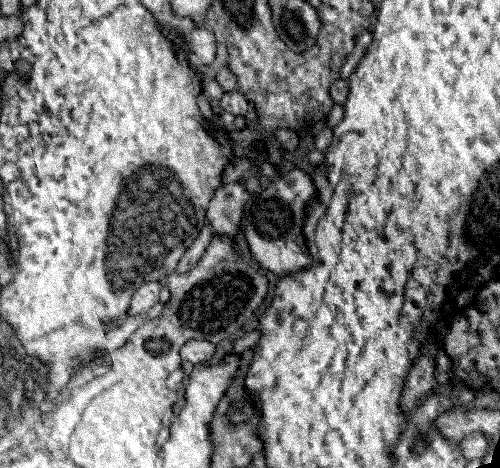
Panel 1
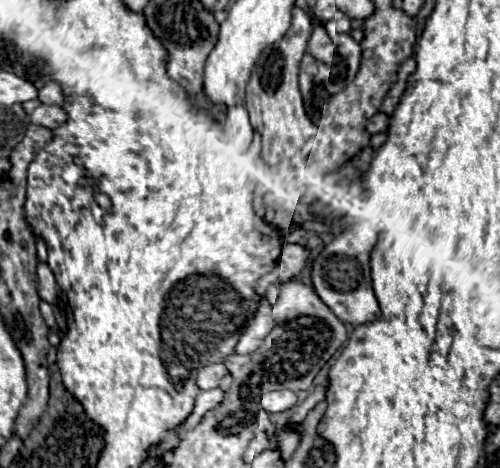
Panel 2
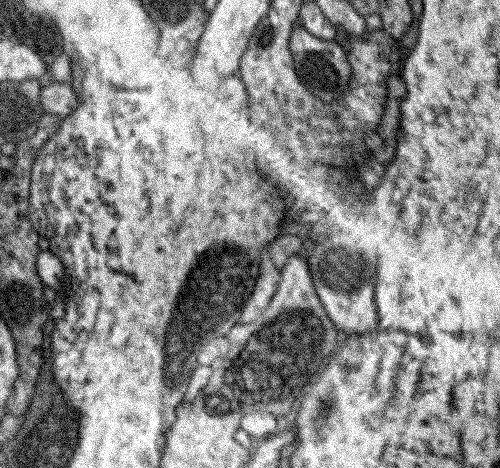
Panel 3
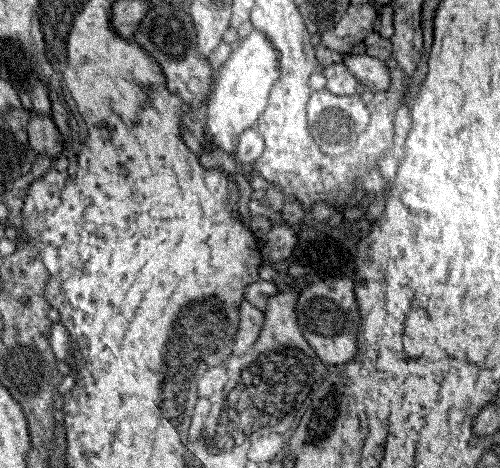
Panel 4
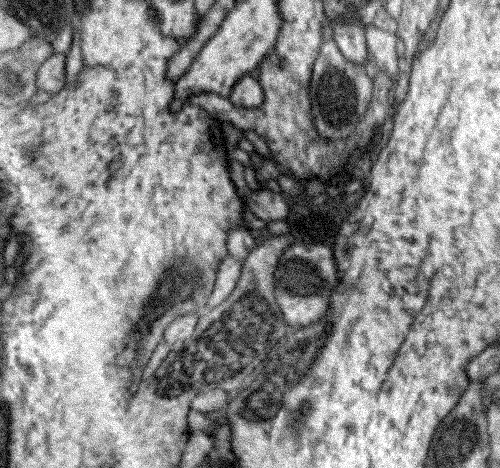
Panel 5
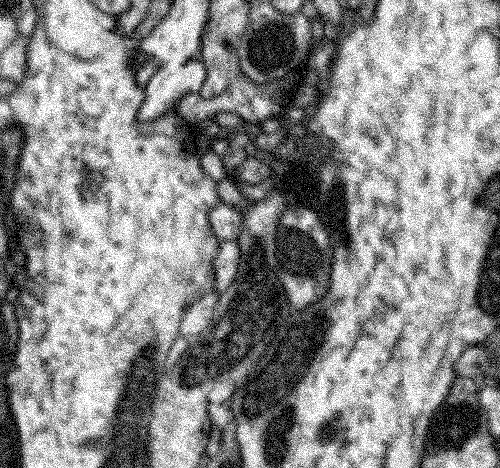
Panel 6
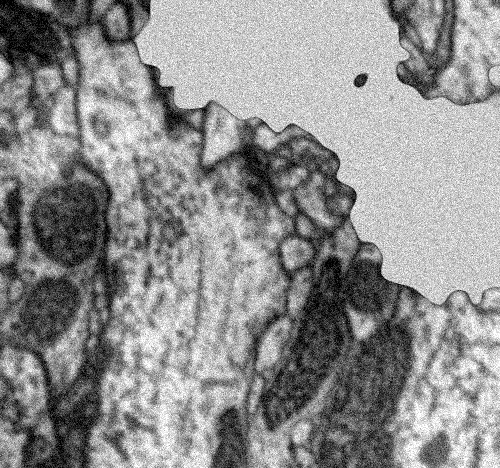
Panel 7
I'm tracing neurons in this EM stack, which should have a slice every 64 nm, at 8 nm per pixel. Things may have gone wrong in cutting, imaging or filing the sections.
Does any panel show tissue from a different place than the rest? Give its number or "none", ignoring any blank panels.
none

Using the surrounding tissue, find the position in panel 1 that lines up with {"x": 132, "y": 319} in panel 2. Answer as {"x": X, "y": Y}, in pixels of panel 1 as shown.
{"x": 83, "y": 227}

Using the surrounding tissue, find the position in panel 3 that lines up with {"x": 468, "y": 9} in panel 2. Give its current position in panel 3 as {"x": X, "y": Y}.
{"x": 449, "y": 38}

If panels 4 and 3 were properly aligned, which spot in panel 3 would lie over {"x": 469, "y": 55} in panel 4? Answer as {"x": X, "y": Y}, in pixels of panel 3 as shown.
{"x": 464, "y": 39}

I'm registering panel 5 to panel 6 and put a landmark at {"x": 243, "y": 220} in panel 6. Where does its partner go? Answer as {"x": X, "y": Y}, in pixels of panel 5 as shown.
{"x": 253, "y": 245}

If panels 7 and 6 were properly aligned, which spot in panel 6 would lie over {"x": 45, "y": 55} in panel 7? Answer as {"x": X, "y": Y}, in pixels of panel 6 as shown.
{"x": 9, "y": 2}

